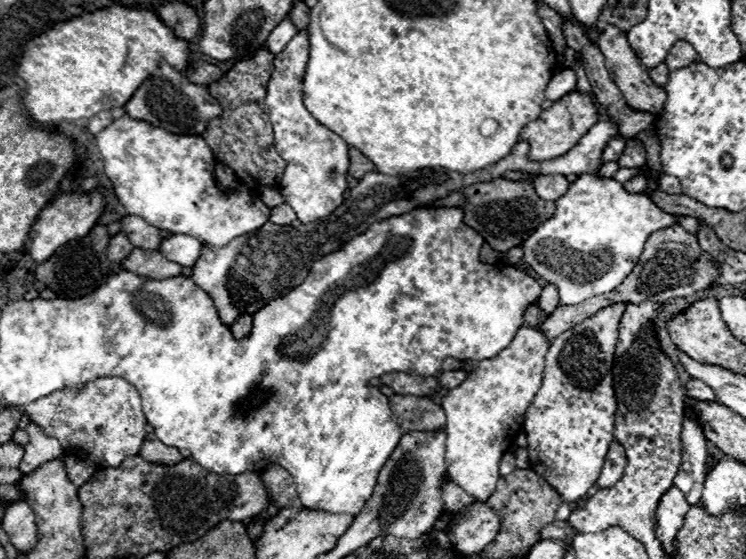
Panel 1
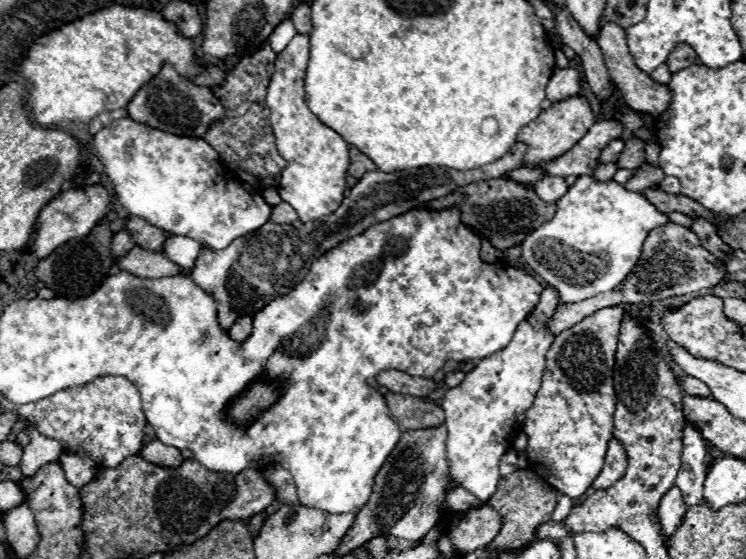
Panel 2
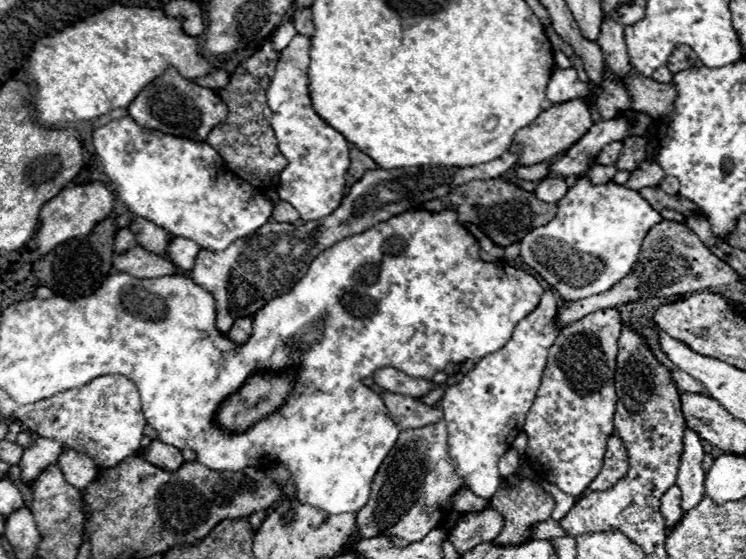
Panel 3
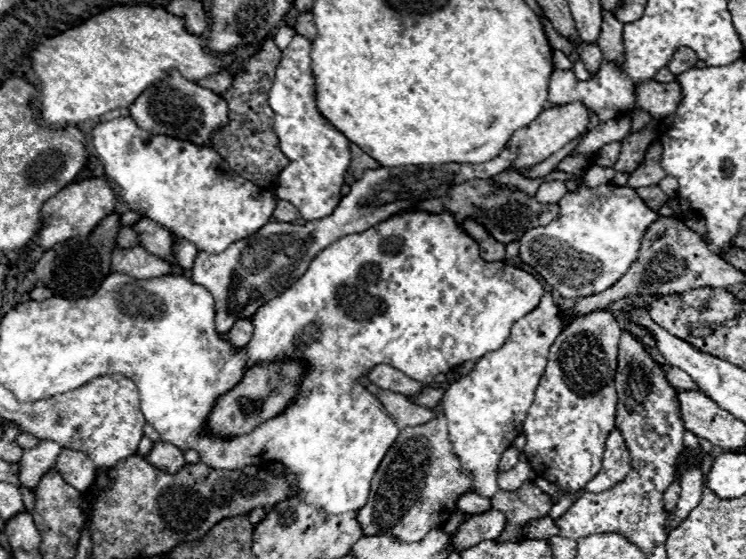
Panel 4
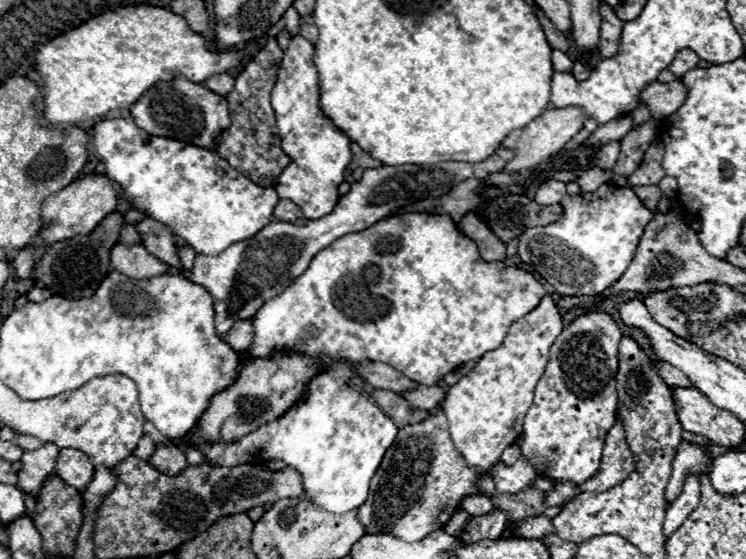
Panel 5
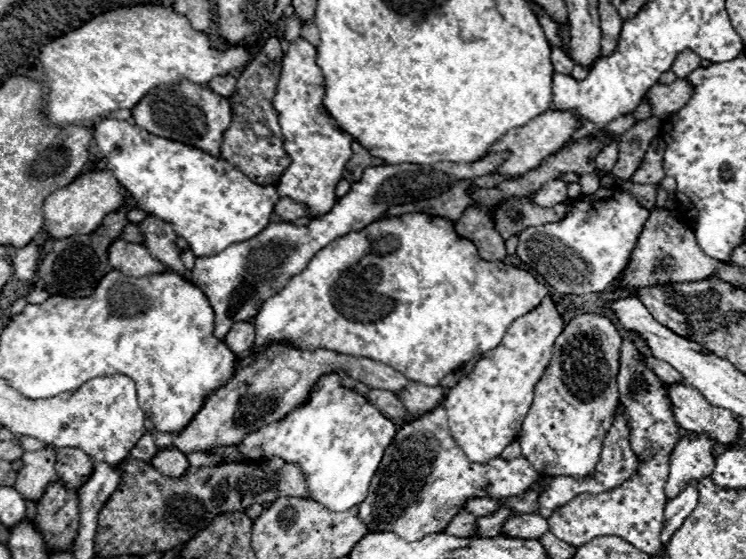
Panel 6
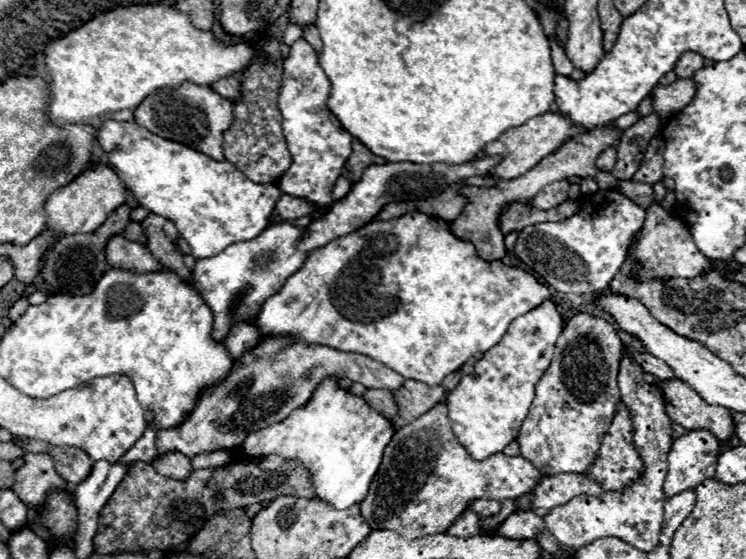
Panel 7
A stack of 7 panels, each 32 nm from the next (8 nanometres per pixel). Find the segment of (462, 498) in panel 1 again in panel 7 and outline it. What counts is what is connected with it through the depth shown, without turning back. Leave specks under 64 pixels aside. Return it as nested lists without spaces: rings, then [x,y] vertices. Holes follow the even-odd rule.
[[[476,500],[470,504],[470,510],[476,512],[478,516],[482,518],[490,518],[490,516],[496,516],[500,512],[502,504],[498,500]]]

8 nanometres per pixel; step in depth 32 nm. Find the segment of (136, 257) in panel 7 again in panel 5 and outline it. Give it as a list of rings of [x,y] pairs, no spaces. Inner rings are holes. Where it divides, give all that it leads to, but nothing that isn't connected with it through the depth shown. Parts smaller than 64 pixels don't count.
[[[116,242],[110,250],[110,266],[130,278],[152,278],[168,272],[168,264],[154,258],[144,246]]]

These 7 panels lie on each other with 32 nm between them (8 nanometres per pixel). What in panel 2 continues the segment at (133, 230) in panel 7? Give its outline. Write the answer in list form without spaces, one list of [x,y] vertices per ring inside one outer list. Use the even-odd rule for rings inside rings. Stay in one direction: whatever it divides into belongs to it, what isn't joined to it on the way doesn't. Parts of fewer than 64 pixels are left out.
[[[120,230],[112,238],[112,256],[124,256],[128,250],[132,250],[136,244],[132,236],[126,230]]]

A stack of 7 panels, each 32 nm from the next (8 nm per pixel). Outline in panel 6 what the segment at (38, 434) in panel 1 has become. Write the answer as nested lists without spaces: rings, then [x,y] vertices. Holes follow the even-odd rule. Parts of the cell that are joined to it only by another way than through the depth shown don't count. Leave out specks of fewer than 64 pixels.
[[[52,446],[38,452],[24,452],[22,462],[24,466],[16,472],[14,484],[14,490],[22,496],[22,500],[40,502],[50,484],[64,484],[54,470],[56,458]]]

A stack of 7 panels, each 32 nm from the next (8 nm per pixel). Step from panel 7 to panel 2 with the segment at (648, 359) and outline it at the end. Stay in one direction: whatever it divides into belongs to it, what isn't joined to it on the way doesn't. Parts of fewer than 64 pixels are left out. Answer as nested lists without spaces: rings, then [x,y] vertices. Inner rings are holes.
[[[678,376],[678,382],[680,382],[680,386],[682,386],[682,390],[686,392],[686,394],[692,394],[692,396],[704,396],[704,398],[712,398],[712,394],[710,394],[710,390],[708,390],[708,386],[704,384],[704,382],[700,382],[700,380],[696,380],[696,378],[690,378],[690,376]]]

